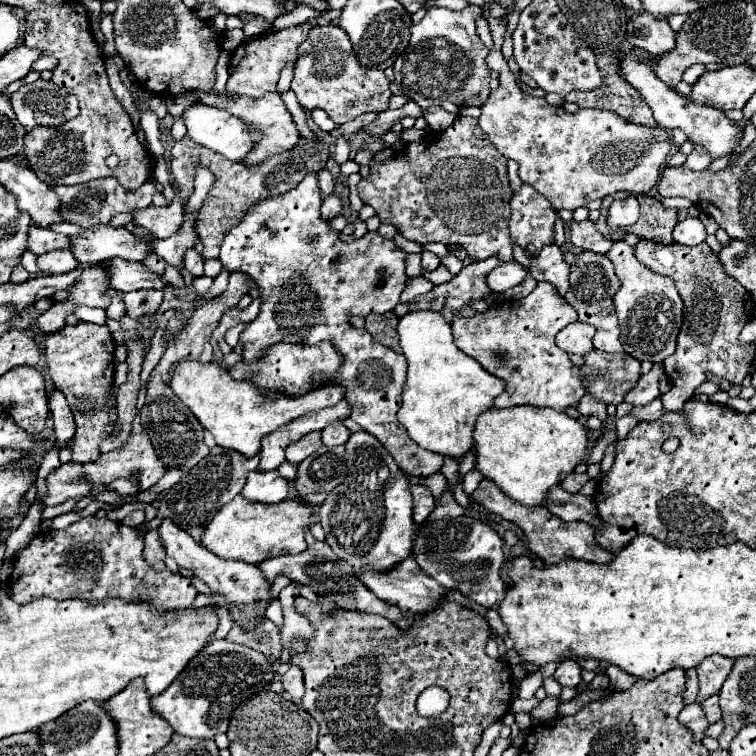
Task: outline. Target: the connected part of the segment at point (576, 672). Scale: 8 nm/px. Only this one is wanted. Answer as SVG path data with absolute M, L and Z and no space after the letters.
M563 659L555 673L553 679L561 685L561 687L575 687L577 683L581 683L581 667L573 661L573 659Z

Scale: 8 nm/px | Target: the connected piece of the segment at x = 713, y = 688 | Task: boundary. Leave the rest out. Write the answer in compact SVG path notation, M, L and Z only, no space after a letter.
M711 655L703 659L697 665L697 675L699 675L699 693L697 693L697 703L705 701L707 697L715 695L721 685L725 683L727 675L733 669L733 659L723 657L723 655Z

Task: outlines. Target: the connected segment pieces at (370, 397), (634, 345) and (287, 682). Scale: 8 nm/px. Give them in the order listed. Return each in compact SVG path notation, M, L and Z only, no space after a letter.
M309 173L293 191L287 195L279 195L275 199L259 201L251 211L247 211L245 219L225 235L221 245L219 261L223 267L233 271L247 271L257 287L261 289L261 311L255 321L247 325L241 335L241 343L245 345L243 359L257 359L267 351L267 347L283 341L283 343L319 343L333 341L339 353L345 357L343 367L327 379L329 383L339 383L345 389L345 399L353 401L351 419L357 421L367 433L375 435L389 455L395 459L401 471L409 475L429 477L443 467L443 457L419 447L409 439L405 427L397 421L397 411L401 407L401 393L405 383L405 357L395 353L393 349L377 343L367 331L355 329L349 325L349 315L369 315L369 313L385 313L393 311L399 303L399 295L405 289L405 253L393 245L391 239L383 239L378 232L367 232L361 239L343 243L339 233L331 231L325 221L321 221L321 195L317 185L317 175Z
M625 241L615 243L605 253L605 257L613 261L615 273L621 279L621 289L613 301L619 317L621 343L625 347L625 353L637 361L663 363L675 351L675 339L683 323L683 299L679 297L673 279L649 271L643 263L637 261L633 247L629 247Z
M289 667L289 671L281 677L283 689L291 695L293 701L299 701L303 697L303 673L299 671L299 667Z

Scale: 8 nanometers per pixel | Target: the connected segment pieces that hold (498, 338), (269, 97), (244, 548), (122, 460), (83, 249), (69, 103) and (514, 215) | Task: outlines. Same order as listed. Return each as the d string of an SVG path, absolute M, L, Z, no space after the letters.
M537 283L535 291L525 299L497 303L475 317L455 315L451 327L459 349L481 363L485 371L507 383L507 389L495 399L497 409L535 405L565 411L567 407L579 405L585 385L579 367L555 345L555 335L575 321L575 309L559 297L551 283Z
M195 91L199 103L205 103L205 105L211 105L211 107L221 107L225 109L227 113L243 119L243 123L247 123L249 127L255 127L261 131L261 139L255 143L255 147L251 149L251 153L247 153L247 157L243 159L243 163L247 165L253 165L253 163L261 163L277 153L283 153L283 151L289 151L297 145L299 141L299 131L293 123L293 117L291 113L287 111L287 107L283 105L283 99L279 97L279 93L267 93L263 95L261 99L251 99L251 97L233 97L233 95L217 95L217 93L207 93L207 91Z
M239 495L231 503L221 507L217 517L207 525L207 531L203 531L203 547L223 559L243 559L247 563L259 565L269 557L303 551L307 547L305 533L315 523L311 515L313 507L303 501L285 499L281 503L269 505L259 501L247 501Z
M131 433L131 437L129 437L129 441L127 441L127 445L123 447L123 449L119 449L119 451L111 451L111 453L105 453L105 455L99 455L95 461L91 461L91 463L83 463L83 477L85 477L85 481L91 485L91 487L95 487L95 485L109 485L111 481L115 481L115 479L119 479L119 477L129 477L129 475L133 475L133 473L141 473L139 475L139 485L141 485L141 489L149 489L149 487L153 487L161 477L163 477L163 465L161 465L161 461L155 457L155 449L153 449L153 445L151 445L151 441L147 439L147 435L145 433L141 433L141 435L133 435Z
M109 225L105 227L95 227L95 229L87 229L83 235L79 237L71 237L75 239L75 259L79 259L79 263L95 263L107 257L121 257L127 261L143 261L145 257L151 255L151 243L147 239L141 239L133 233L129 233L125 227L113 229Z
M35 81L23 85L11 95L13 111L19 123L31 131L33 127L59 127L79 115L75 95L57 87L53 81Z
M523 183L511 199L511 243L519 245L527 255L535 257L545 245L553 243L557 217L559 215L551 203L531 189L531 185Z

